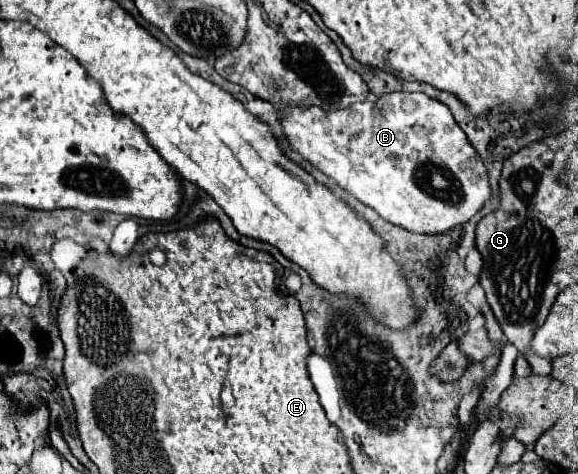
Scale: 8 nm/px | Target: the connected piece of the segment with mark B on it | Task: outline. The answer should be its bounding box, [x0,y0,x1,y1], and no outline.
[279,91,491,233]

